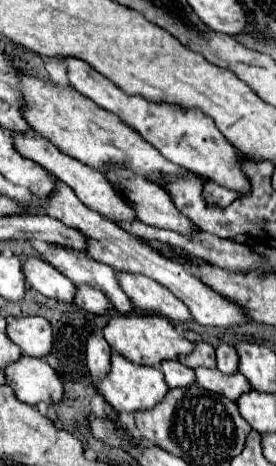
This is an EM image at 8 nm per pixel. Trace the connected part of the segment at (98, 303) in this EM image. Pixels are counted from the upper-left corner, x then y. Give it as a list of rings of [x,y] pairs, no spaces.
[[[78,285],[76,293],[74,293],[74,303],[94,315],[104,315],[106,309],[110,307],[108,299],[94,287],[90,285]]]

